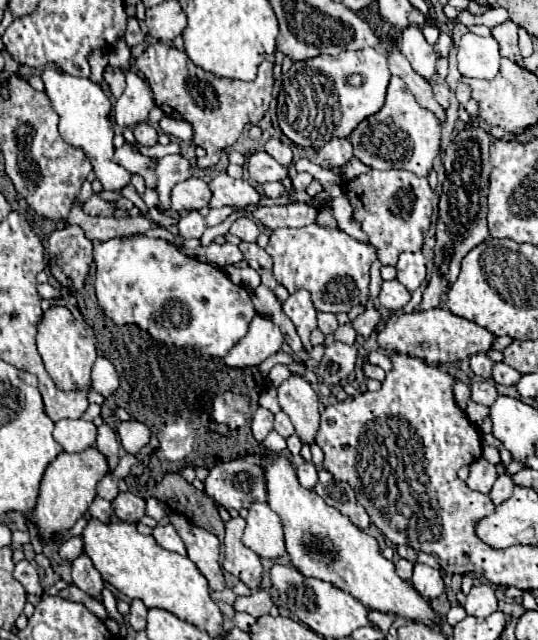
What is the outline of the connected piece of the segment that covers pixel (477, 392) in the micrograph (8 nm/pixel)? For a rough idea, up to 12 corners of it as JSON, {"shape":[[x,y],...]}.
{"shape":[[493,379],[471,383],[471,399],[491,407],[497,399]]}

